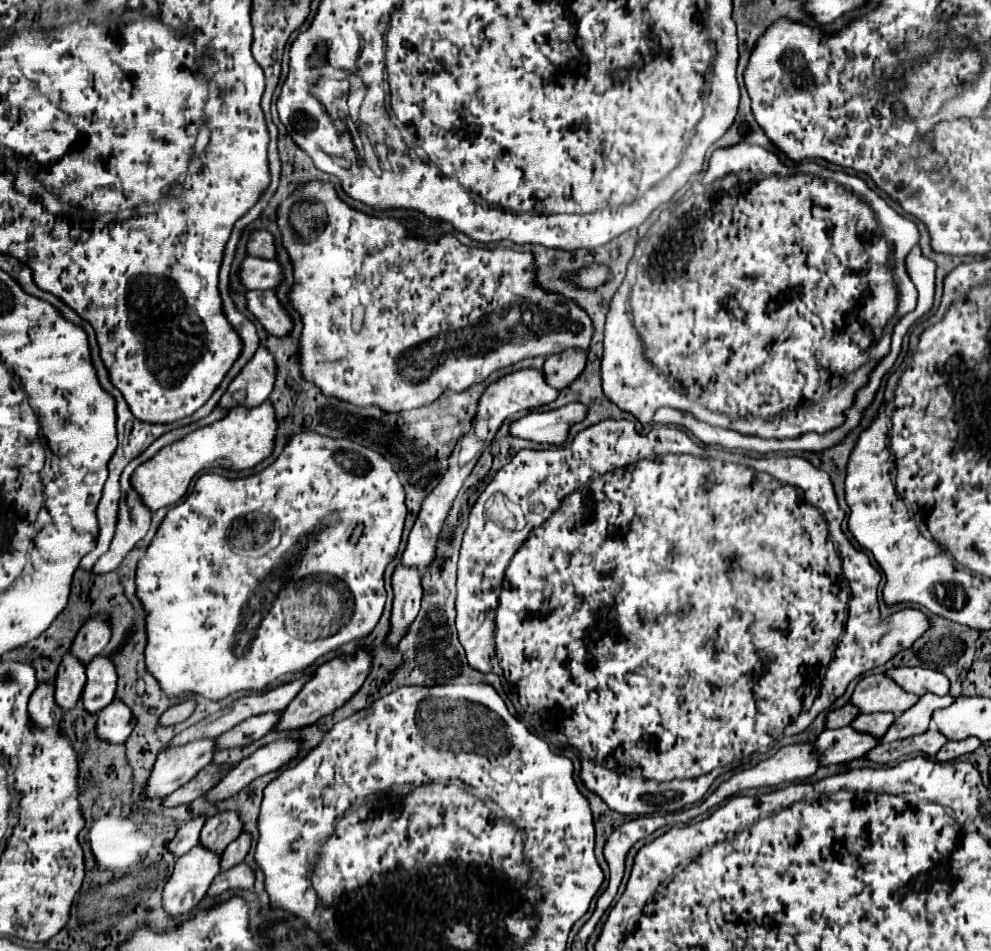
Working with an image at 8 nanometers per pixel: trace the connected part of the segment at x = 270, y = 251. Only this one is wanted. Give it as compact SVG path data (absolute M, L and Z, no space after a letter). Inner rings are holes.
M252 229L250 231L250 239L246 243L246 251L248 251L248 255L260 257L260 259L274 259L276 257L274 239L266 229Z

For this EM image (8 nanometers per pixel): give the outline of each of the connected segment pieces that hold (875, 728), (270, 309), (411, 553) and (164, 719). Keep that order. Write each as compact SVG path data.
M870 713L870 715L856 715L856 719L850 723L852 729L860 731L860 733L868 733L874 737L882 737L886 733L886 729L894 723L894 715L892 713Z
M272 289L246 291L246 307L268 333L276 337L284 337L286 333L290 333L292 319L276 299L276 293Z
M456 445L454 453L452 453L450 469L448 469L448 473L444 475L444 479L442 479L440 485L424 499L422 509L420 509L420 513L418 513L418 519L416 519L412 531L410 531L406 551L402 553L402 559L400 559L400 563L402 563L404 567L414 567L414 569L418 569L418 573L424 573L424 569L428 567L428 563L434 561L434 557L436 557L436 543L438 543L438 537L440 537L440 529L444 527L444 521L448 519L452 501L456 499L456 493L460 491L464 479L470 475L470 471L474 469L474 465L476 465L476 461L478 461L478 459L462 461L462 459L458 459L458 453L460 453L460 445Z
M182 701L178 705L172 705L168 711L164 711L158 719L158 723L162 725L178 725L182 721L186 721L186 717L190 717L194 709L194 701Z

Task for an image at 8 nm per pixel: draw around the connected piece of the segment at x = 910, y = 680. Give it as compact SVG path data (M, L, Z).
M896 667L888 669L886 677L892 677L892 681L898 681L898 685L914 695L948 695L948 679L932 669L920 669L920 667Z

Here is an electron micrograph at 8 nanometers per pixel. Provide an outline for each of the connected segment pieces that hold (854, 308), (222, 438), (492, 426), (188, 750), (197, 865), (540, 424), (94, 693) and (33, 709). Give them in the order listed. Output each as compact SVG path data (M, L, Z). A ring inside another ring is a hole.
M739 142L714 151L709 164L708 171L702 175L704 193L696 195L696 193L688 191L680 199L672 201L670 207L660 213L660 217L652 223L650 231L636 245L634 256L626 271L626 277L620 283L618 291L614 293L614 297L610 301L610 311L606 313L606 323L604 323L604 345L606 347L604 347L602 361L600 361L602 391L614 405L618 405L622 411L632 413L642 425L648 425L652 421L656 409L670 407L670 409L680 409L680 411L692 413L698 421L704 421L708 425L734 429L738 433L756 435L756 437L764 437L764 439L792 439L792 437L804 435L808 431L828 433L828 431L842 425L842 421L846 419L844 411L852 407L856 391L868 383L868 373L876 367L876 363L882 357L886 357L886 353L890 349L890 335L892 335L892 327L890 325L886 327L886 323L892 319L894 313L896 313L894 317L898 321L900 317L904 317L906 313L910 313L916 307L917 290L912 285L908 273L906 273L906 263L904 261L906 261L906 255L910 253L910 249L920 239L918 227L912 219L898 215L860 177L848 175L844 171L832 171L810 160L802 161L795 164L793 168L789 168L781 163L774 153L770 153L770 151L756 145L749 143L742 145L742 142ZM742 169L762 171L762 173L734 173L734 171L742 171ZM890 255L892 255L892 261L894 261L894 277L900 281L900 305L898 305L896 281L892 281ZM628 295L630 295L632 319L628 315Z
M268 401L252 409L246 407L230 409L228 415L222 417L220 421L208 427L200 427L194 433L188 433L180 441L166 445L152 459L142 463L132 473L132 487L138 491L140 501L144 501L144 505L148 505L150 511L176 505L184 497L192 477L200 469L212 469L212 467L252 469L272 453L274 437L276 437L276 419L274 419L274 407Z
M520 369L514 373L508 373L504 377L500 377L498 381L490 383L478 403L478 413L476 413L476 421L484 419L488 425L488 443L494 439L494 435L498 433L500 425L514 413L518 411L526 411L532 407L542 407L548 405L550 401L554 401L558 397L558 391L552 389L550 385L546 385L544 381L544 373L536 371L536 369Z
M204 739L192 741L184 747L160 751L142 795L146 799L162 799L170 795L172 791L188 783L200 769L212 763L214 749L214 739Z
M196 845L192 851L188 851L186 855L182 855L180 859L176 859L174 871L172 875L166 879L164 883L164 891L162 891L162 907L170 917L178 917L184 913L190 913L198 907L198 903L204 899L212 879L216 877L216 873L220 871L220 857L216 853L210 853L208 849Z
M570 403L566 407L544 413L530 411L512 425L510 433L538 443L562 443L566 441L568 427L572 423L582 421L584 417L586 417L586 407L580 403Z
M98 655L86 667L86 685L82 691L82 703L88 713L98 713L104 709L116 693L116 669L108 657Z
M40 683L28 701L28 717L38 729L48 729L60 723L62 709L54 701L54 687Z

